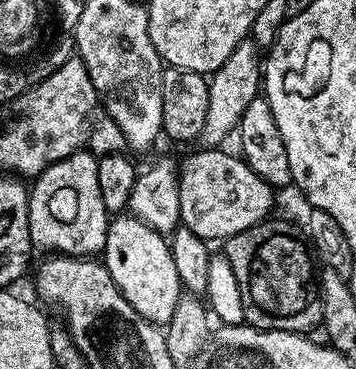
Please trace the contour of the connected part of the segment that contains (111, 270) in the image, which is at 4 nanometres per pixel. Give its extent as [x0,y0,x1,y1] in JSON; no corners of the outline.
[104,215,184,326]

